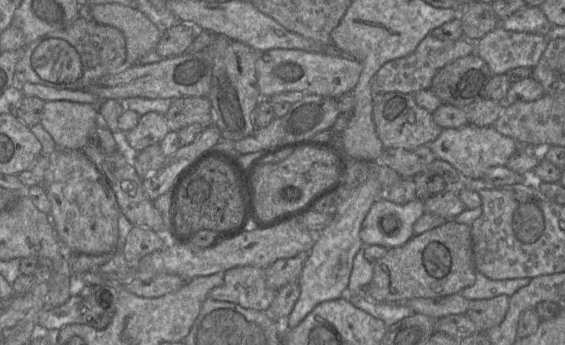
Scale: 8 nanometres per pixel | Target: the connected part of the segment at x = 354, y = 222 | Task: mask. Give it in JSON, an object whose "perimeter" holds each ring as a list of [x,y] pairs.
{"perimeter":[[[371,172],[364,183],[355,188],[344,200],[338,201],[328,225],[319,233],[314,233],[314,245],[304,261],[298,279],[300,295],[291,313],[282,322],[283,327],[296,327],[318,304],[347,294],[355,255],[365,246],[360,237],[362,223],[373,203],[382,195],[383,189],[377,173]]]}

